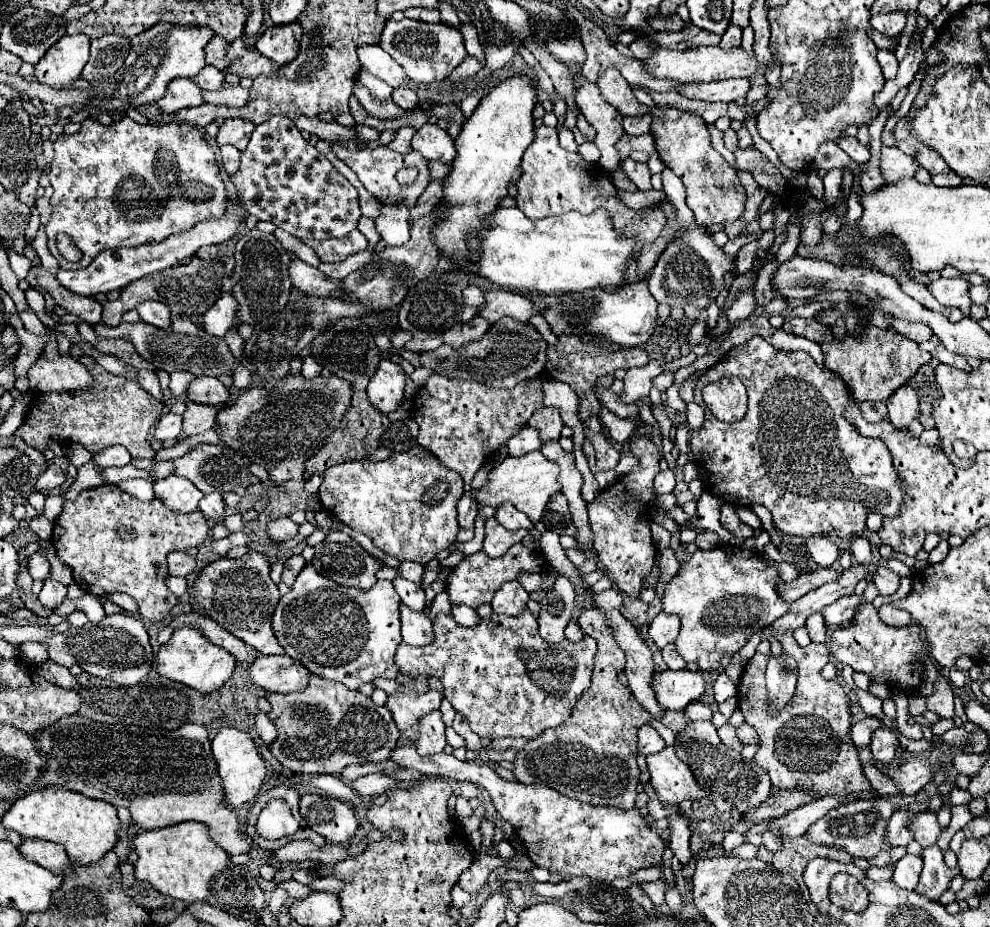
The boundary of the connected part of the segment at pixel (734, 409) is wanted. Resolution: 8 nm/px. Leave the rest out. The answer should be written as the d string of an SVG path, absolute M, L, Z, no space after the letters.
M724 378L702 390L708 410L722 422L736 422L746 412L746 388L736 378Z

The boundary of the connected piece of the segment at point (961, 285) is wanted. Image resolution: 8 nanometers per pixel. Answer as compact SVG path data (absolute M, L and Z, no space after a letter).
M938 278L938 280L932 280L926 286L940 304L958 308L966 318L970 316L972 300L968 296L970 284L966 280L962 280L962 278Z

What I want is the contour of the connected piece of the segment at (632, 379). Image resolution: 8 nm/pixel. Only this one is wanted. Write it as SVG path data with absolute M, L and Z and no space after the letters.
M658 358L658 360L650 360L644 368L628 370L624 376L624 392L620 394L620 400L630 404L636 402L638 398L646 398L652 388L652 380L660 372L664 372L666 364L668 364L666 358Z

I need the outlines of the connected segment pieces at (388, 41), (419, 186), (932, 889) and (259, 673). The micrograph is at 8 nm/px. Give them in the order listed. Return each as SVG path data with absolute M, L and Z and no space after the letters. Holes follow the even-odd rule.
M404 18L400 22L386 20L380 36L380 46L404 68L408 78L420 84L430 84L430 80L448 78L450 72L466 58L466 48L460 30L442 22L428 24L410 18Z
M332 144L332 152L336 154L336 158L340 158L344 164L348 164L358 180L364 184L364 188L374 196L378 198L382 204L386 202L394 202L394 204L404 204L409 208L412 208L416 204L416 200L420 198L420 194L424 192L424 188L430 184L430 172L428 172L428 160L424 156L420 156L419 152L413 150L410 154L398 154L387 146L378 146L377 148L364 148L360 150L344 150L342 144ZM404 166L416 166L418 168L418 178L412 186L400 186L398 180L396 180L396 172Z
M928 846L922 848L922 860L924 868L920 874L920 882L916 884L916 892L938 900L940 894L948 888L950 880L960 873L958 866L954 869L948 868L942 858L942 850L938 846Z
M258 656L248 670L252 684L264 688L266 692L296 692L304 690L310 682L310 670L298 660L282 656Z

